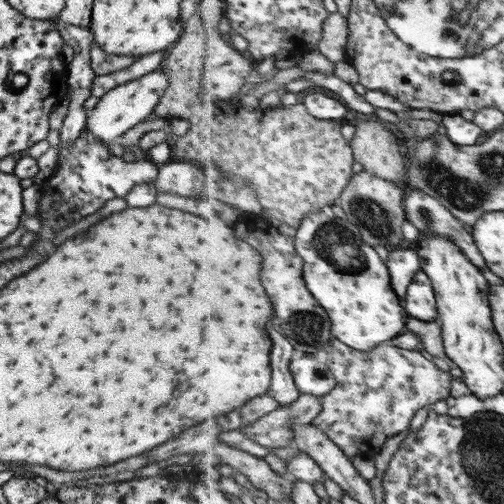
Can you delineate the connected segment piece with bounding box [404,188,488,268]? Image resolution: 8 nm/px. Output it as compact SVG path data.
M411 188L404 199L404 208L408 210L409 222L412 222L423 234L441 233L454 240L479 268L487 268L488 264L469 232L446 206L430 194L418 188Z

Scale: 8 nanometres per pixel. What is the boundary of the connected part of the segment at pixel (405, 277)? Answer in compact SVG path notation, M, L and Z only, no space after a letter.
M396 248L389 250L389 270L393 272L393 288L403 300L415 275L422 269L417 249Z

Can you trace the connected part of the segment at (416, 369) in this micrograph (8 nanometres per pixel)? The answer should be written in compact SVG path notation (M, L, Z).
M334 338L326 351L326 364L338 383L329 395L322 397L323 410L312 424L324 430L350 458L364 454L373 458L381 452L381 448L387 448L389 437L397 436L401 430L407 430L411 426L413 416L421 408L431 408L451 394L453 376L435 366L433 360L427 360L420 351L407 350L388 343L379 345L374 350L357 350Z

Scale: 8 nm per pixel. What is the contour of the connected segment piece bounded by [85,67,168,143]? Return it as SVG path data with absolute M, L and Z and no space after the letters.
M160 67L143 74L139 78L119 84L108 90L97 100L91 111L87 111L85 129L87 129L95 139L106 143L114 142L117 136L123 135L129 128L143 122L148 115L153 113L159 97L164 93L168 85L167 75Z

